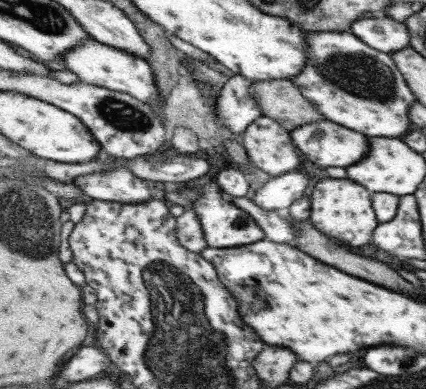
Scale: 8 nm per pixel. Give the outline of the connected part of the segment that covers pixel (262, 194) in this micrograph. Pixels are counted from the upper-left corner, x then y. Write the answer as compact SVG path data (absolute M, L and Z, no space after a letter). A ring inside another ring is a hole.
M291 171L272 177L255 193L249 194L249 197L257 204L257 207L286 213L297 200L304 197L307 186L309 186L307 174Z

